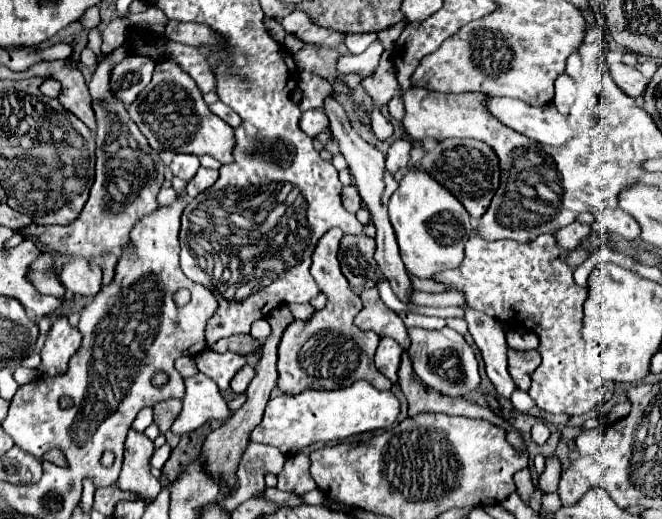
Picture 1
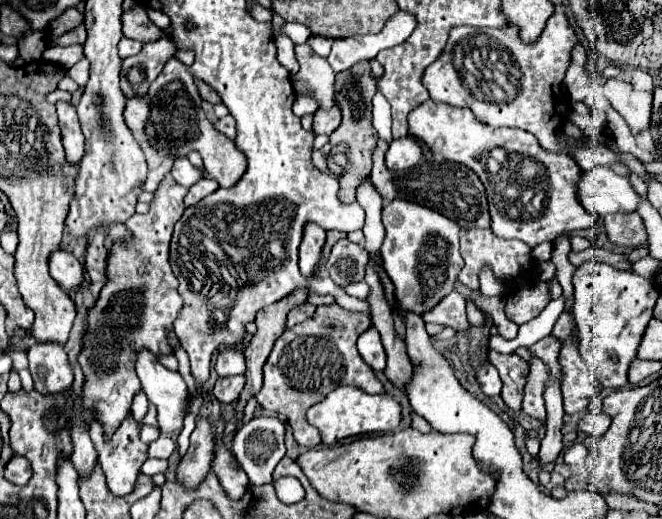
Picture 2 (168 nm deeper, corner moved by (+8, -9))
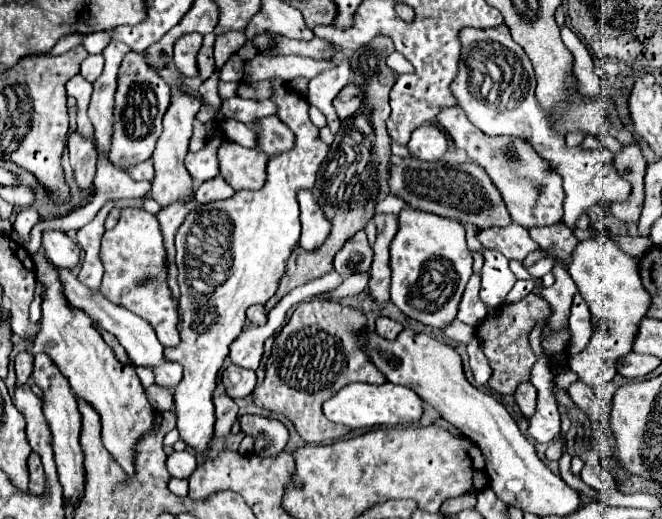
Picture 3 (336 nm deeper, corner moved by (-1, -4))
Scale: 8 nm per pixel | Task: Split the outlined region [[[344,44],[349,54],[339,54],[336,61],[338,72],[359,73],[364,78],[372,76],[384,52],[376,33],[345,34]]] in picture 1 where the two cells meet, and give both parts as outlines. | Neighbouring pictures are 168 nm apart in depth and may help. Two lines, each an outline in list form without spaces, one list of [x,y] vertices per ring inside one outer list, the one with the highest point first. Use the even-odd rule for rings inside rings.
[[[376,33],[345,34],[344,44],[349,49],[349,54],[360,54],[376,39]]]
[[[376,38],[360,54],[339,54],[336,68],[340,73],[359,73],[364,78],[370,77],[376,71],[383,52],[381,41]]]

